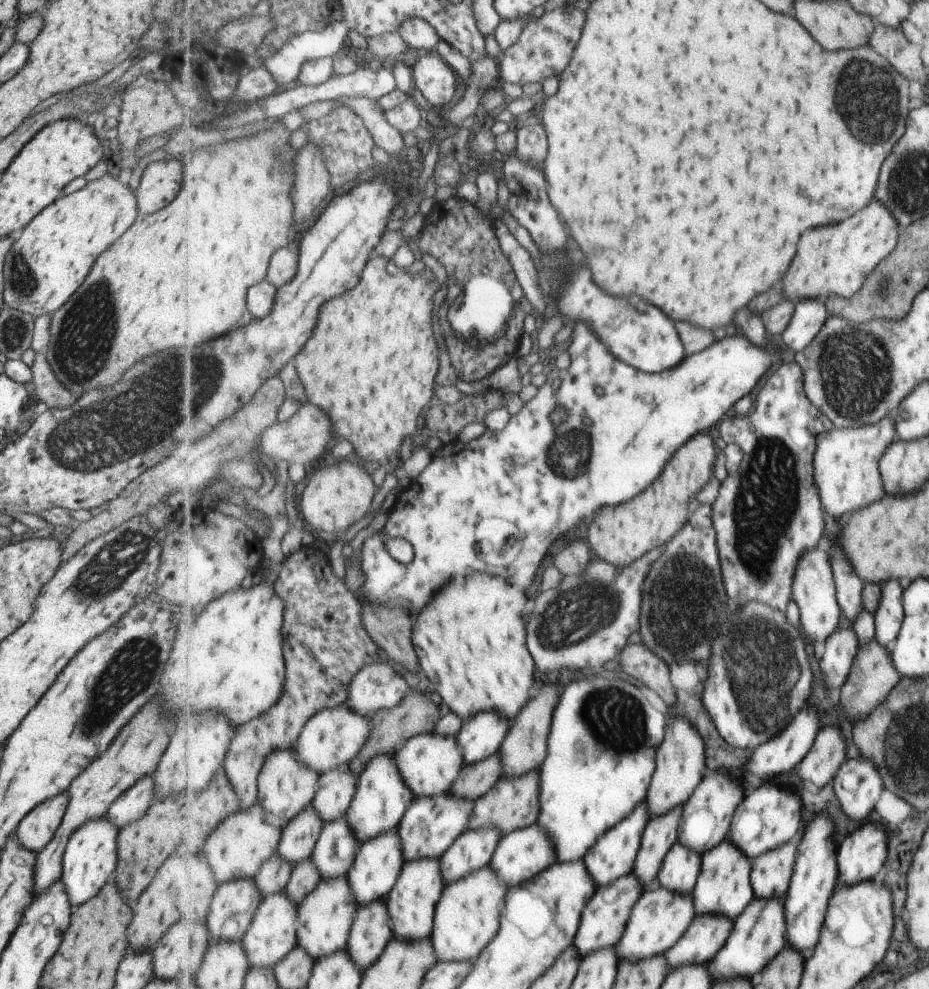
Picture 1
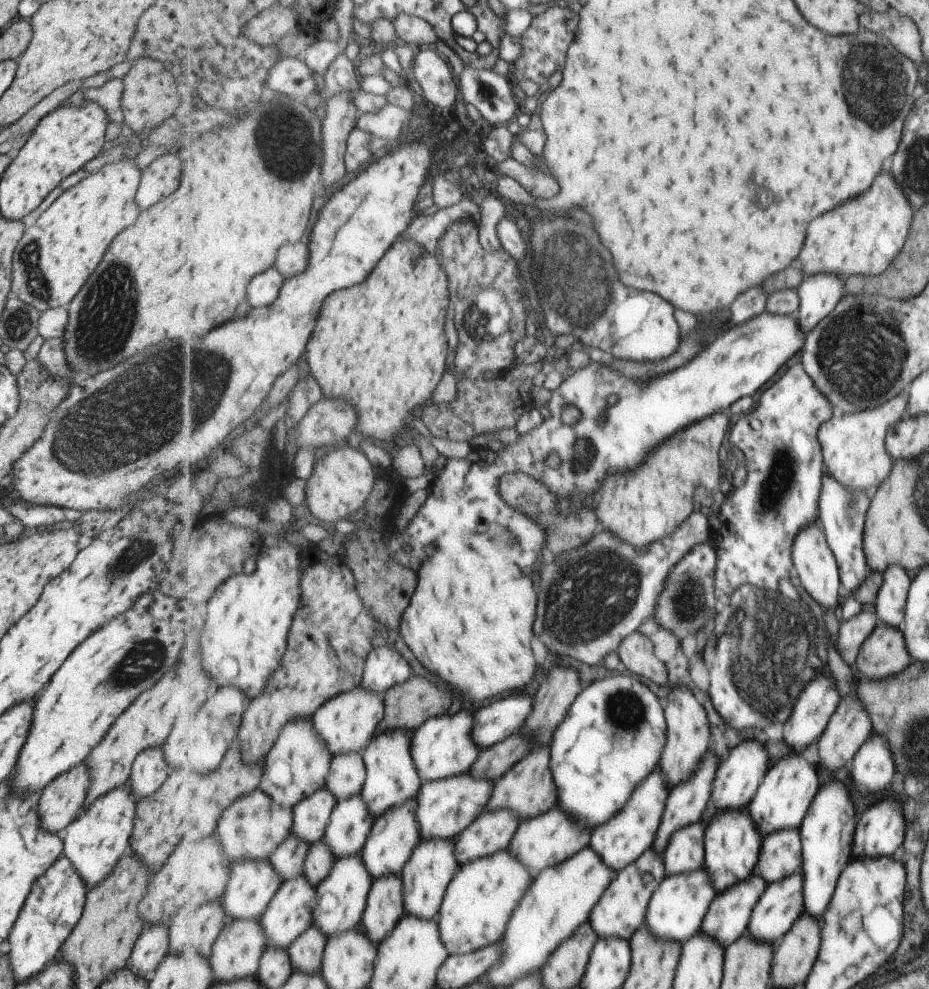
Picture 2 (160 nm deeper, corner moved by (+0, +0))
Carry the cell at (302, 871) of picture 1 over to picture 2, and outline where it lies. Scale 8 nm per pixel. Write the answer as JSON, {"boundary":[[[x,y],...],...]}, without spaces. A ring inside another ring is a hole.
{"boundary":[[[323,838],[312,844],[305,861],[304,874],[311,884],[321,884],[333,870],[336,856]]]}

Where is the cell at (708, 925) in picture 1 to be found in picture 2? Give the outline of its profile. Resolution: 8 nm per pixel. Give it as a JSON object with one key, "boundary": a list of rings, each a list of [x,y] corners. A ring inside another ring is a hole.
{"boundary":[[[756,871],[750,879],[742,880],[734,887],[729,887],[726,891],[719,893],[707,913],[701,931],[715,937],[725,948],[729,948],[748,932],[755,907],[758,906],[759,900],[762,899],[769,886],[770,884],[761,872]]]}

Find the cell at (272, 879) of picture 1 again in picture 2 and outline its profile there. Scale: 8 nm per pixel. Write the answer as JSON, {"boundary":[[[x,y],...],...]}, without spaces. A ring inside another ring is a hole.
{"boundary":[[[295,833],[270,856],[276,871],[282,876],[284,882],[299,878],[304,874],[305,861],[310,851],[310,844],[298,837]]]}

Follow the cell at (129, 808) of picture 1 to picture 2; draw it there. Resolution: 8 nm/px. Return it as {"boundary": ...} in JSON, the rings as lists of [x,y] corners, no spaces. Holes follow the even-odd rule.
{"boundary":[[[162,746],[147,747],[139,752],[133,759],[127,780],[134,802],[154,793],[163,784],[163,780],[171,772],[171,768],[167,766]]]}

